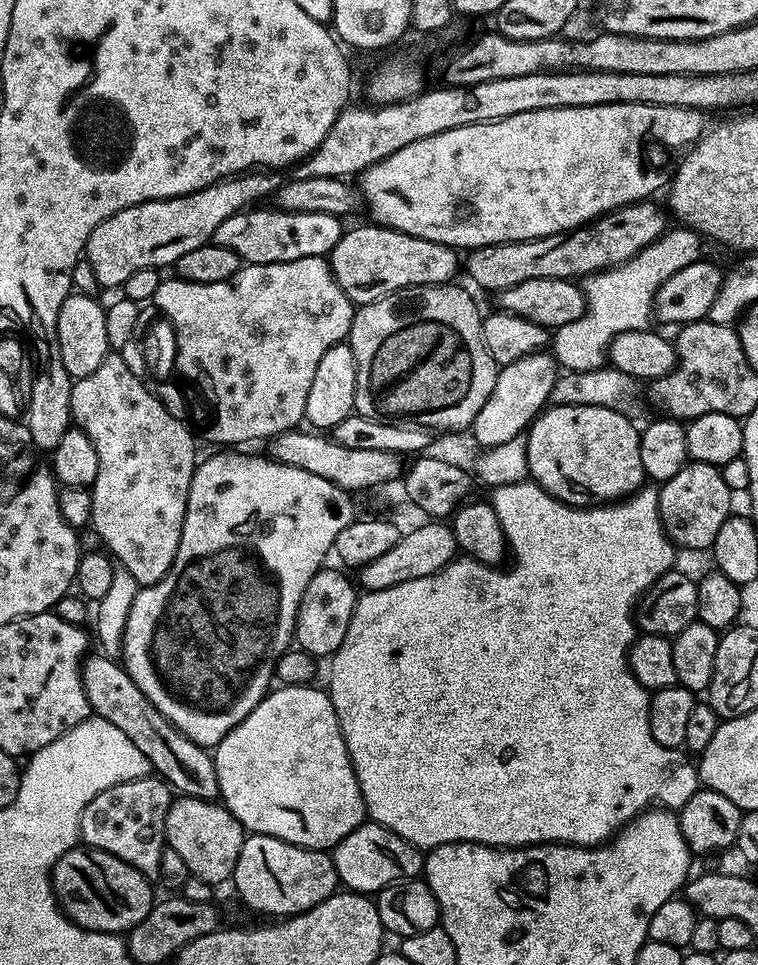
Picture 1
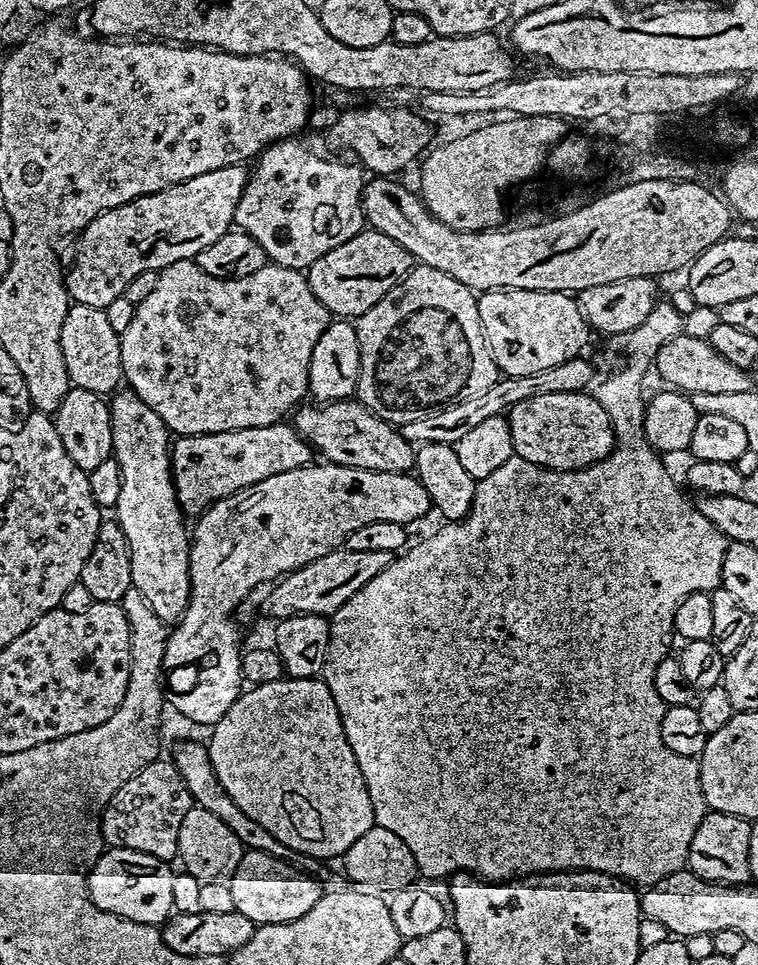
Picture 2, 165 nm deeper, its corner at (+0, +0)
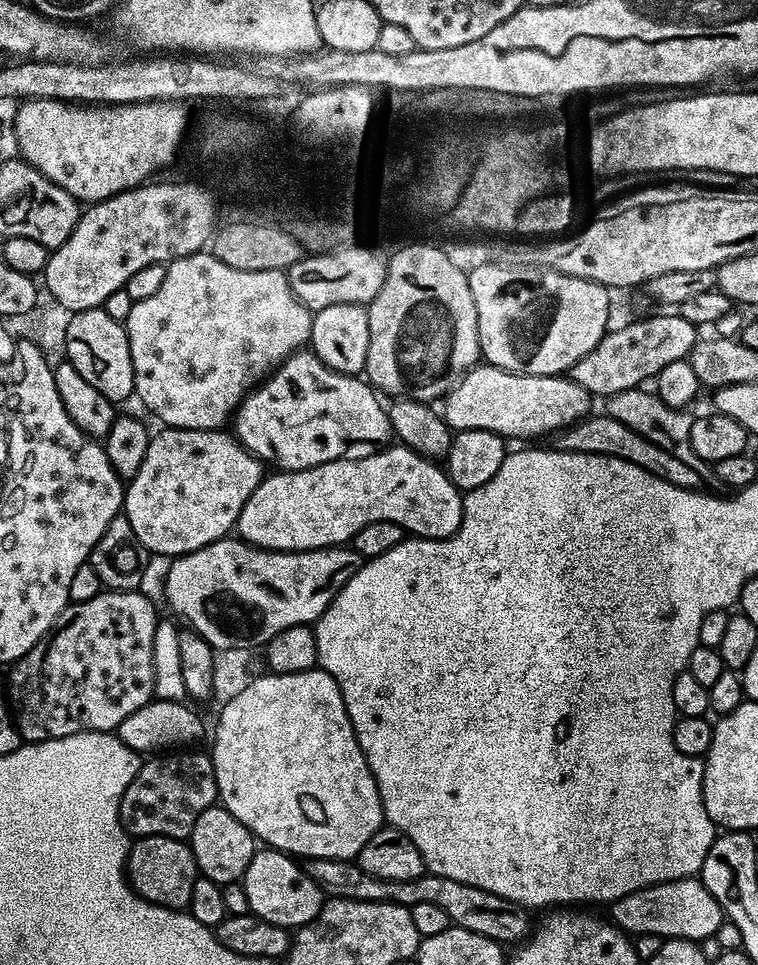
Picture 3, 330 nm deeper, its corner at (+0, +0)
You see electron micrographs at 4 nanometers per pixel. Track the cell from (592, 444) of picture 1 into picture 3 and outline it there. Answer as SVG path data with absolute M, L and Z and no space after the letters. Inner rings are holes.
M484 362L464 373L462 379L443 397L442 415L456 432L490 430L499 436L544 436L569 428L589 415L594 397L567 375L523 376Z

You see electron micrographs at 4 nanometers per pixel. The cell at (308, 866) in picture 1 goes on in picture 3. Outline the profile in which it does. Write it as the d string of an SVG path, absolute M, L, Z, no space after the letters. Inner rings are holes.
M265 847L255 852L242 883L252 907L251 915L260 916L266 922L274 922L289 930L309 924L326 903L324 893L304 872L303 867L287 852L277 852L274 848Z

